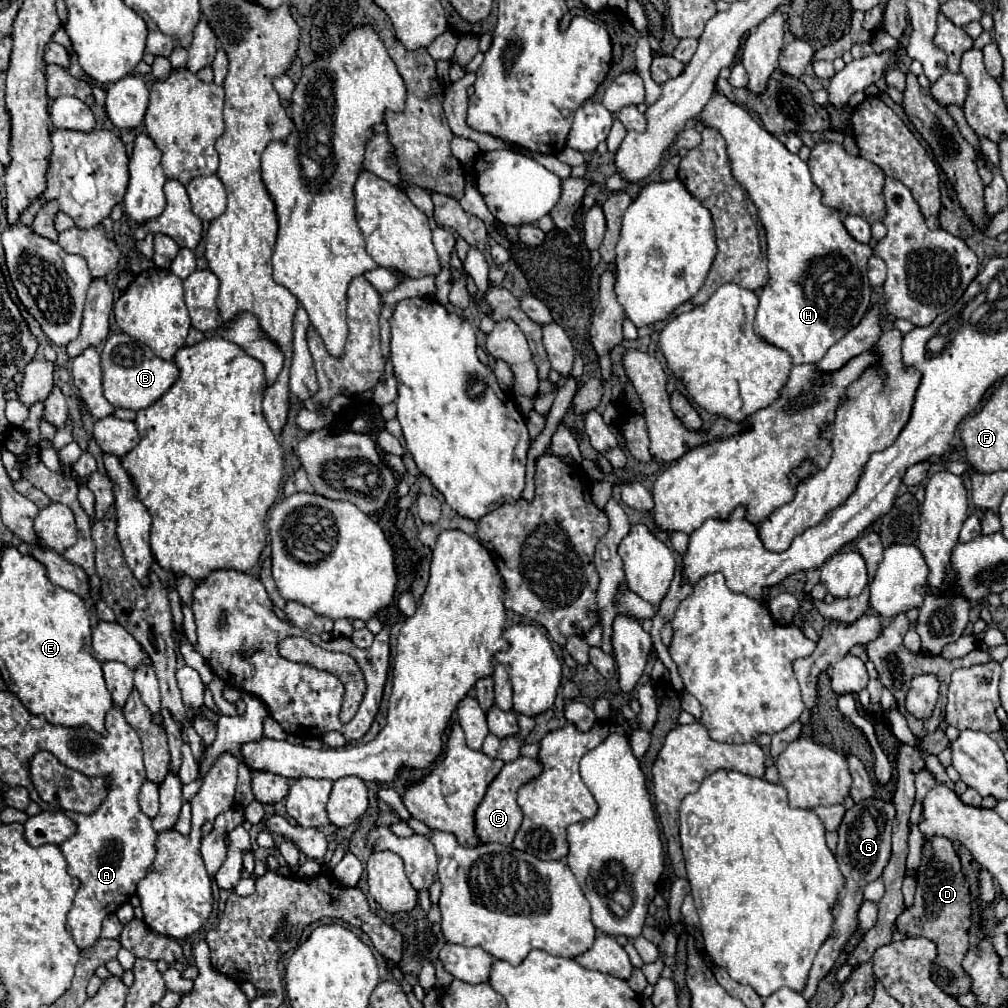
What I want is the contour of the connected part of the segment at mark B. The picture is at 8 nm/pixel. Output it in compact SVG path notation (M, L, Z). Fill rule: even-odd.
M113 334L107 338L101 352L101 368L103 368L103 394L115 408L143 410L151 406L157 398L161 398L179 378L179 368L175 362L167 362L153 354L153 350L131 338L129 334Z

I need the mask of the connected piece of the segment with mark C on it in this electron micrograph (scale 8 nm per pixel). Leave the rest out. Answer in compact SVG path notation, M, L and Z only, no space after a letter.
M521 756L503 766L499 776L489 784L487 794L475 812L475 830L477 830L477 836L481 838L481 842L499 842L499 844L513 842L515 832L519 830L521 820L523 820L521 808L517 806L517 790L523 784L527 784L529 780L537 778L541 772L543 772L543 766L541 766L539 758L527 758L527 756Z

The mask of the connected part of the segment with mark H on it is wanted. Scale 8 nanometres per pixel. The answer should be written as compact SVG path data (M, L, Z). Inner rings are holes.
M715 94L701 112L705 126L719 130L727 142L733 178L747 190L749 198L759 210L759 218L767 232L767 262L769 282L759 290L759 308L755 316L755 332L785 350L793 364L817 364L825 352L839 342L851 328L859 324L869 308L871 286L867 278L867 260L873 254L869 244L861 244L849 236L839 212L821 202L821 190L811 182L807 164L791 154L775 136L759 126L759 122L741 106Z

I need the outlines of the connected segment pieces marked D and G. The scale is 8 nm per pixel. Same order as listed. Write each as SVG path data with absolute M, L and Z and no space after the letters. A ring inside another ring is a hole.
M933 836L923 846L915 904L897 918L897 930L905 936L925 936L937 944L937 958L933 962L933 982L953 998L971 992L971 976L961 966L969 950L969 928L973 924L971 902L973 900L969 884L965 880L959 856L951 840L943 836Z
M869 798L869 800L863 800L863 802L855 804L853 808L849 808L845 812L845 816L843 816L841 826L837 828L837 832L839 832L839 844L837 844L835 858L839 862L839 870L843 872L847 884L841 890L839 904L833 910L833 914L835 914L833 938L827 940L821 946L817 958L813 960L813 968L809 972L807 986L801 992L805 1000L811 1000L817 994L819 982L833 968L833 964L837 962L837 958L839 958L841 950L845 948L847 940L857 930L857 912L859 912L859 906L863 904L863 888L869 882L867 878L879 878L883 874L883 868L887 866L889 856L891 856L891 826L893 826L893 818L895 818L895 808L891 806L891 802Z

